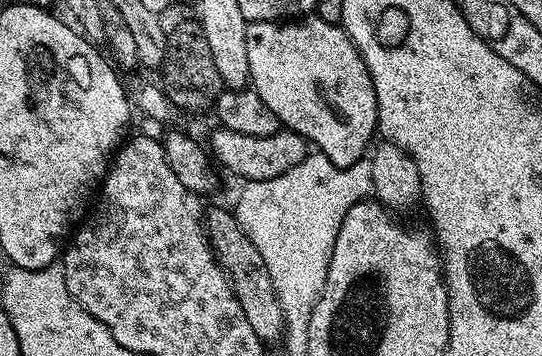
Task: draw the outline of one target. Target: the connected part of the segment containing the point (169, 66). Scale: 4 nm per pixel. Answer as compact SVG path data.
M198 20L183 21L174 30L173 28L167 34L167 50L161 70L161 88L166 93L167 98L175 104L176 110L187 113L199 113L202 109L209 111L216 108L216 101L220 93L225 89L221 74L217 72L217 63L213 63L213 54L209 51L209 42L205 39L205 31Z

